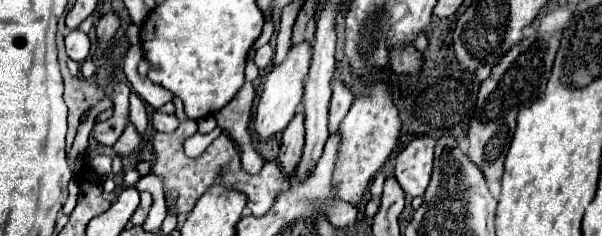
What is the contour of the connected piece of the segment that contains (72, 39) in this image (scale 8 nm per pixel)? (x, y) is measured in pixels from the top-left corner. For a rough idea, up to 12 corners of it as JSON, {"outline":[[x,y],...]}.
{"outline":[[81,29],[65,37],[67,55],[83,63],[89,37]]}

